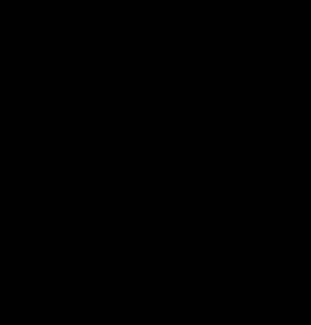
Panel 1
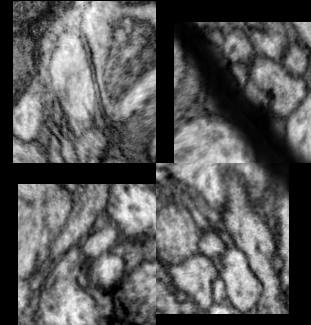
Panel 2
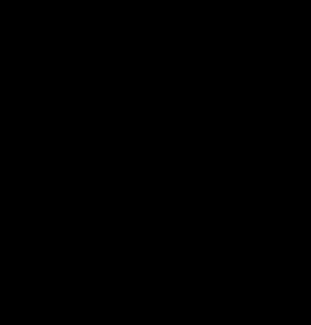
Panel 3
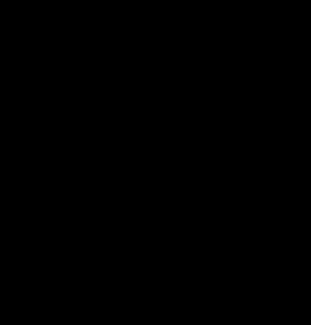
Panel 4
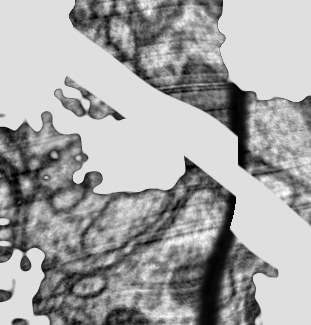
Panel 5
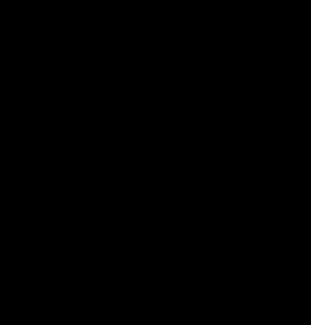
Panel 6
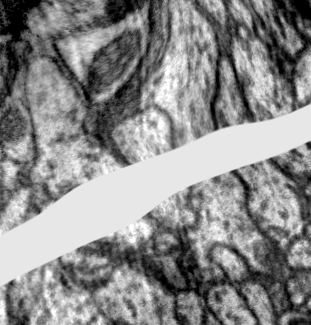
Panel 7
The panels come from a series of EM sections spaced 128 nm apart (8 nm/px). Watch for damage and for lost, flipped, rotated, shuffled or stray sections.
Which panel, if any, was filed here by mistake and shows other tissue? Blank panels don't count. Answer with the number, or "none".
none

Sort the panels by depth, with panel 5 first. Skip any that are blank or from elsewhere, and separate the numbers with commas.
5, 2, 7

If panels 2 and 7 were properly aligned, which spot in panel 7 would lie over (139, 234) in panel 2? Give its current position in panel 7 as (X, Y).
(116, 241)

